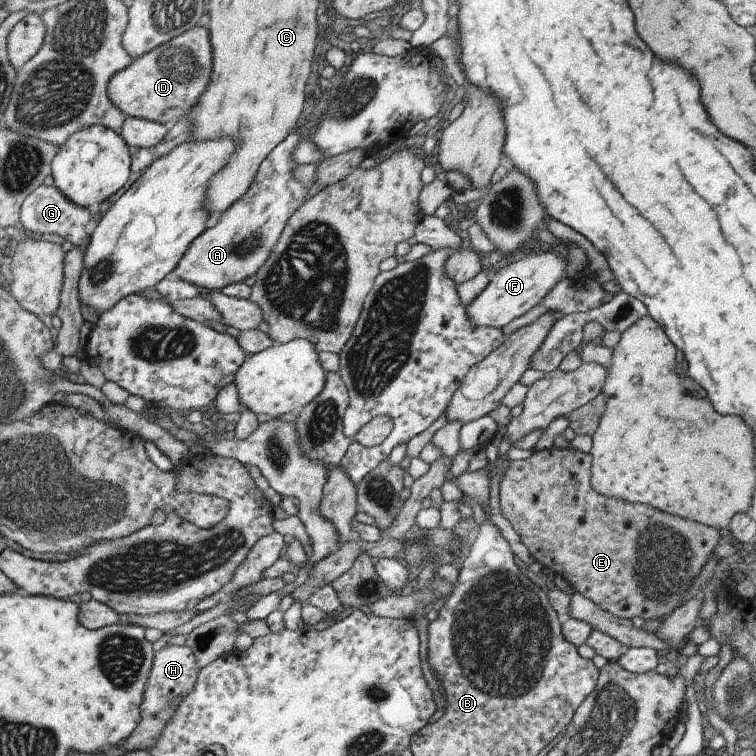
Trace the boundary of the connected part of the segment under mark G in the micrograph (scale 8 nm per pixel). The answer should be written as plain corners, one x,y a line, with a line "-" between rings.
43,184
24,199
19,210
19,222
22,223
26,231
38,235
59,234
75,247
84,247
84,252
90,242
89,222
91,218
92,210
70,202
56,186
49,187

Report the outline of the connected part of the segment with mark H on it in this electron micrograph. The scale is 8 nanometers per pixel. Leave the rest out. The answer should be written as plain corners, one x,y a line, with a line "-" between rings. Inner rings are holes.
167,644
164,648
155,652
155,658
151,668
151,675
147,682
146,690
143,694
143,703
141,706
141,721
135,728
134,732
120,745
125,746
128,749
137,748
138,750
149,750
155,743
157,736
163,729
166,721
171,719
176,706
173,704
173,700
176,697
182,697
183,701
185,696
193,689
195,682
197,681
197,674
200,667
197,665
197,660
193,656
193,650
188,645
172,645

